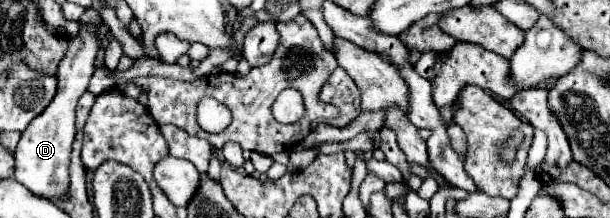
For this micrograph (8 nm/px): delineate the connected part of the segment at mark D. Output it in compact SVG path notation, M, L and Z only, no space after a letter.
M94 25L88 29L80 29L76 39L70 39L70 49L68 55L62 59L58 65L58 89L50 105L34 119L26 131L22 133L18 145L16 145L16 181L24 183L30 191L36 195L48 197L48 199L68 199L68 185L70 185L70 175L68 175L68 165L70 165L70 153L72 153L72 141L74 141L74 109L78 97L88 89L90 77L94 73L94 61L98 53L98 41L96 41L96 31Z

